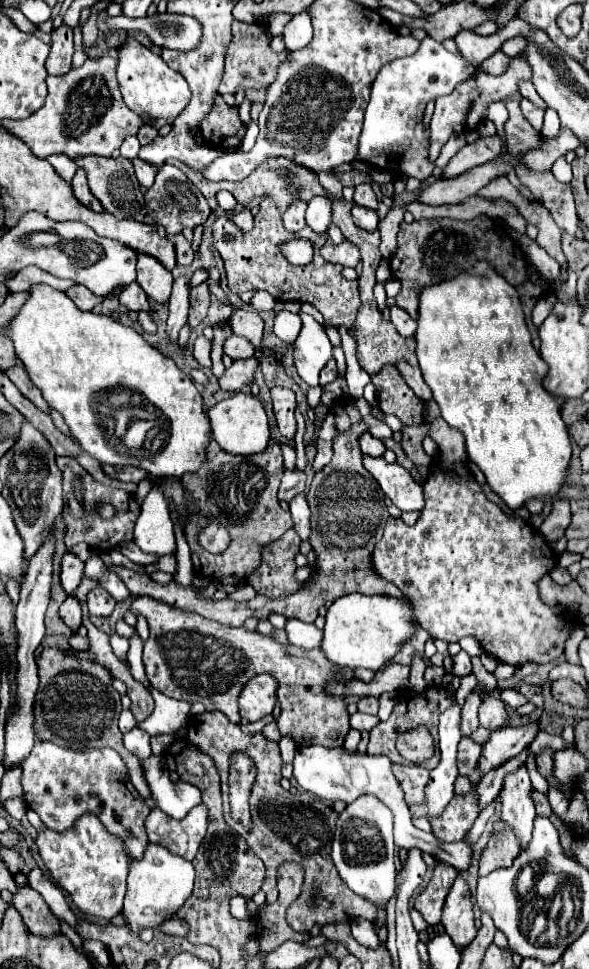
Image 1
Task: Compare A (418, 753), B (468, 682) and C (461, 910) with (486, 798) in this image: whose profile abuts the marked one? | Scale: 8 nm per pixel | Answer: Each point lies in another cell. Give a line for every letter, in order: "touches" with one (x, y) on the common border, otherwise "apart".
A: apart
B: apart
C: apart

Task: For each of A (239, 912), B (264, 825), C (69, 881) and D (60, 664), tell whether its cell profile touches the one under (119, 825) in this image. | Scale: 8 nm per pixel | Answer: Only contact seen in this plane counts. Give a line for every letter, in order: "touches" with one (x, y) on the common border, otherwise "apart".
A: apart
B: apart
C: touches (102, 824)
D: touches (101, 747)

